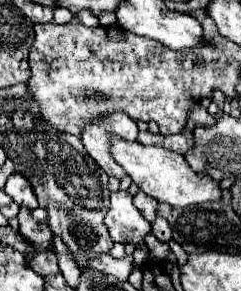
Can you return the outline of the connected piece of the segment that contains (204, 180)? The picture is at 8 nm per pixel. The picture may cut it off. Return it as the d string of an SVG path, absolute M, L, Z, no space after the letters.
M118 135L110 137L110 153L114 161L126 171L126 175L150 197L158 199L160 203L168 203L172 207L186 207L186 205L198 205L208 203L212 199L220 199L222 191L216 181L208 177L196 175L186 159L180 153L174 153L164 147L156 145L142 145L138 141L128 141Z

